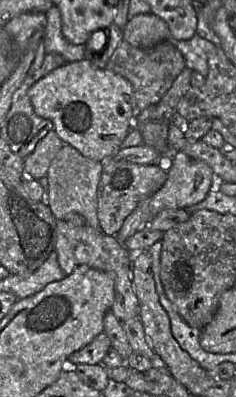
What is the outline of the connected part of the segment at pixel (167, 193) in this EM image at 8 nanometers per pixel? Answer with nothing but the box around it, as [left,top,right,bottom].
[151,151,214,218]

